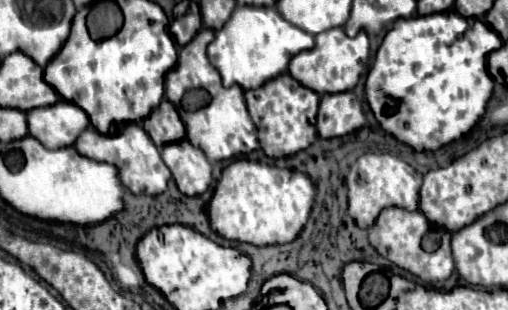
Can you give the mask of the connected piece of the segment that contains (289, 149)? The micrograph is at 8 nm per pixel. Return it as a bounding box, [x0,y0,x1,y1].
[244,73,318,159]

